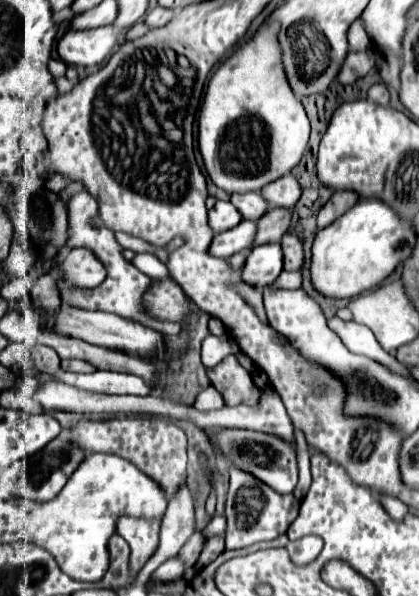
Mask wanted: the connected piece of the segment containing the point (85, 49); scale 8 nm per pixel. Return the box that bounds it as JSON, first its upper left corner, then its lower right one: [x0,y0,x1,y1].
[58,25,116,67]

